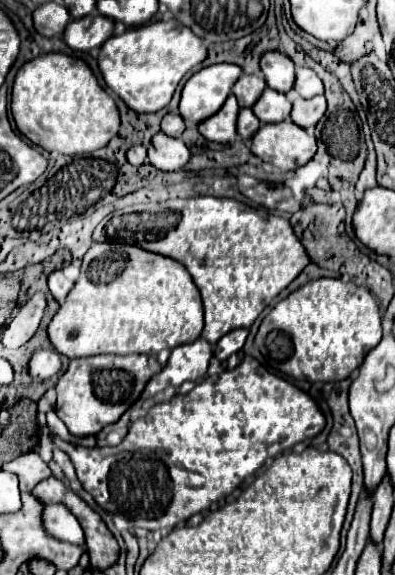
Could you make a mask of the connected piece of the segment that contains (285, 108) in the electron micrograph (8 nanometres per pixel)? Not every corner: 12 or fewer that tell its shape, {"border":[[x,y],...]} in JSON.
{"border":[[265,88],[253,106],[261,124],[289,118],[285,94]]}

